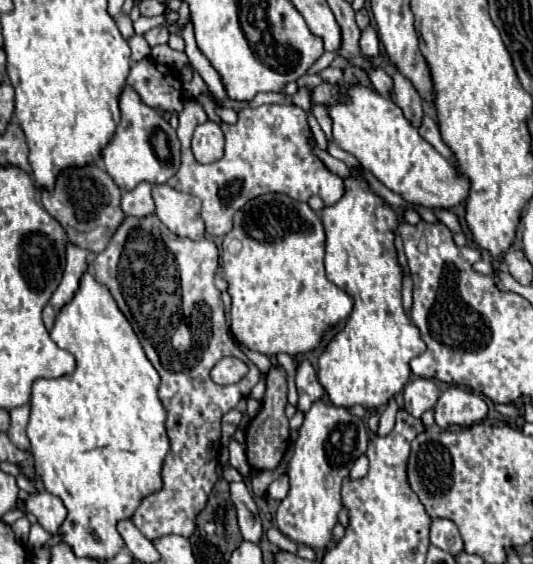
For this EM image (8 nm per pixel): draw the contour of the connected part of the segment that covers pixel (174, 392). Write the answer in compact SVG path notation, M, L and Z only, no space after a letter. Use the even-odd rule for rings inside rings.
M157 215L137 219L137 217L125 217L125 221L119 225L117 233L111 237L111 243L105 251L101 251L93 261L93 273L99 283L103 283L111 297L115 299L121 313L131 323L133 331L137 333L147 359L153 363L161 377L159 385L159 399L167 409L167 435L171 439L171 449L165 457L163 465L163 489L145 497L139 509L133 515L135 527L147 537L147 539L159 539L163 535L181 535L191 537L195 531L195 519L199 511L203 511L209 493L219 479L219 439L221 439L221 417L235 409L241 399L249 395L253 385L261 379L261 371L247 359L245 353L229 339L229 327L223 313L221 303L221 291L215 287L215 271L219 265L219 251L217 245L211 239L191 241L183 239L175 233L171 233L165 225L159 223ZM221 357L237 357L247 367L249 373L235 385L217 385L211 381L209 371Z

